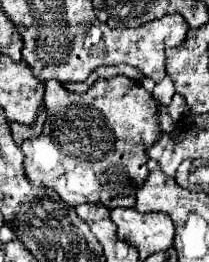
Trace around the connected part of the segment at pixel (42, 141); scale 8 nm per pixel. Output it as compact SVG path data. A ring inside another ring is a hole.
M118 75L112 79L98 79L84 95L66 91L58 81L46 81L44 105L48 111L44 131L20 145L26 157L24 167L30 183L34 187L52 187L68 205L102 203L108 209L134 207L136 187L142 185L148 177L146 149L152 147L152 143L162 133L154 117L158 107L154 97L138 81Z

